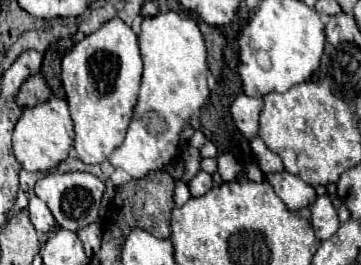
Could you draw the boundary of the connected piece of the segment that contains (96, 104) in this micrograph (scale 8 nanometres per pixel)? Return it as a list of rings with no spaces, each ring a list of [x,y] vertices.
[[[119,16],[79,40],[61,60],[61,82],[73,118],[73,150],[85,164],[99,164],[123,142],[141,82],[141,54],[137,36]]]

